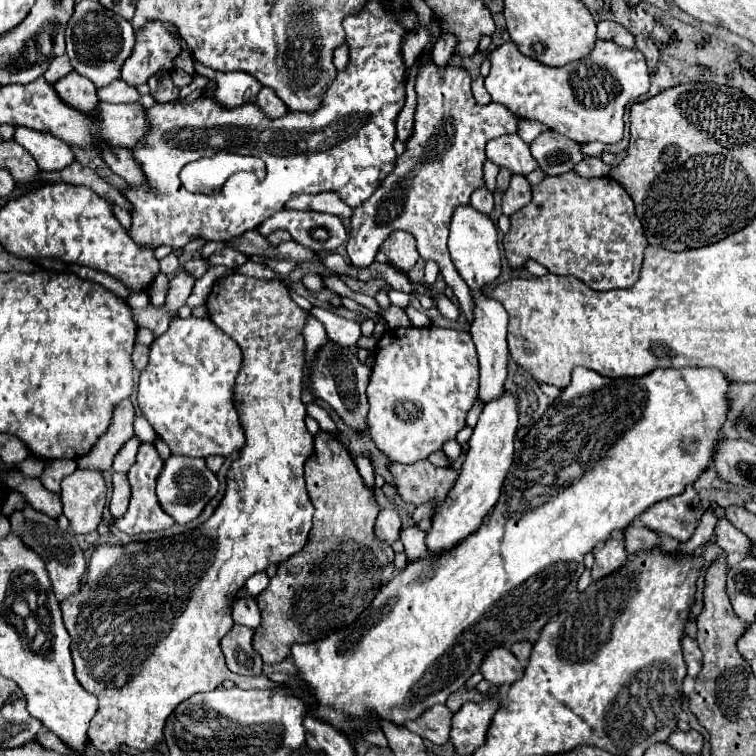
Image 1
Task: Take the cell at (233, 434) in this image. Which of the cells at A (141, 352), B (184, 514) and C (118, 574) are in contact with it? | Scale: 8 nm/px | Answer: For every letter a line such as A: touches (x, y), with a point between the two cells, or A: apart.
A: touches (148, 360)
B: touches (188, 455)
C: touches (236, 376)

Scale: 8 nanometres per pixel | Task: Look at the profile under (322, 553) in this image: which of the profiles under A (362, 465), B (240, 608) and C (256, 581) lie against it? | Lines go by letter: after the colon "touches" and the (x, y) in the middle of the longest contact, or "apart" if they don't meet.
A: touches (361, 477)
B: touches (259, 613)
C: touches (264, 588)

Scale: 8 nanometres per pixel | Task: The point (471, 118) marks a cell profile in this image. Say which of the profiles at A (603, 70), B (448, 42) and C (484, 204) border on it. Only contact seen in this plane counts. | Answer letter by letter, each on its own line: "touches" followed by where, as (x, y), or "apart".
A: touches (507, 107)
B: touches (435, 64)
C: touches (473, 191)

